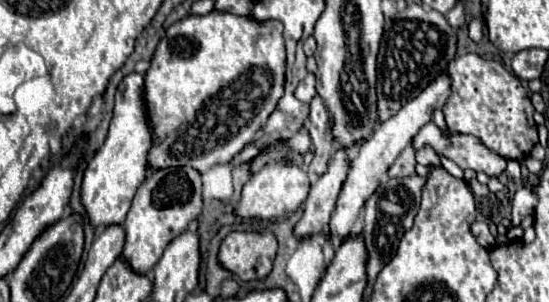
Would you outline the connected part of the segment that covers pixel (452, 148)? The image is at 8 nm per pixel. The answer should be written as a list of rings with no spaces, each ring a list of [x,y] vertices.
[[[429,122],[425,124],[417,136],[413,138],[413,148],[423,148],[425,144],[433,146],[437,154],[451,158],[459,168],[471,168],[475,172],[485,172],[487,176],[499,176],[505,172],[505,158],[491,152],[487,146],[479,142],[475,136],[451,134],[449,138],[441,134],[441,130]]]

